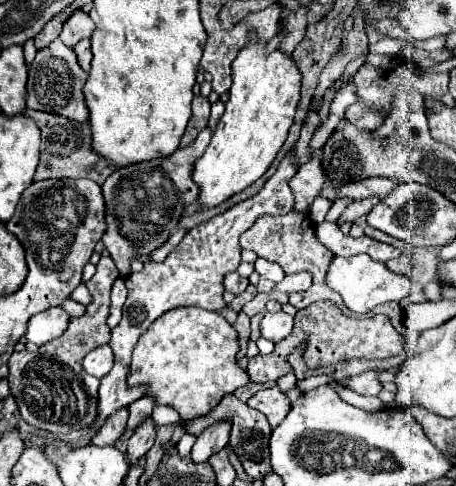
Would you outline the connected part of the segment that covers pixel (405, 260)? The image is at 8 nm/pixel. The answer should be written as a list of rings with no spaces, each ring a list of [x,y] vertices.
[[[403,254],[399,258],[387,261],[385,265],[392,272],[406,275],[407,268],[412,267],[412,259],[408,255]]]

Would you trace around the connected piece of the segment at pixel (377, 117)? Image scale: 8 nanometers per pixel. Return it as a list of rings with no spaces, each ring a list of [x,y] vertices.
[[[354,103],[354,105],[350,105],[348,109],[346,109],[346,113],[344,113],[344,117],[348,119],[348,121],[352,121],[352,123],[356,123],[360,129],[378,129],[386,119],[386,115],[382,115],[382,111],[378,113],[378,111],[372,111],[372,109],[368,109],[366,105],[362,105],[362,103]]]

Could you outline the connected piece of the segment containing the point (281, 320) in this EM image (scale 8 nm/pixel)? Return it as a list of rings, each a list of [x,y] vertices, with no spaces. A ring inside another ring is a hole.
[[[283,311],[275,313],[266,312],[260,322],[261,336],[277,343],[291,333],[293,325],[294,317]]]

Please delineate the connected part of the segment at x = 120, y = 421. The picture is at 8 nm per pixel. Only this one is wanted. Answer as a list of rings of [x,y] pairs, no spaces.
[[[120,407],[118,411],[114,411],[106,421],[104,425],[100,427],[100,431],[94,435],[92,443],[94,445],[112,445],[122,433],[124,433],[124,427],[126,427],[126,421],[128,421],[128,407]]]

